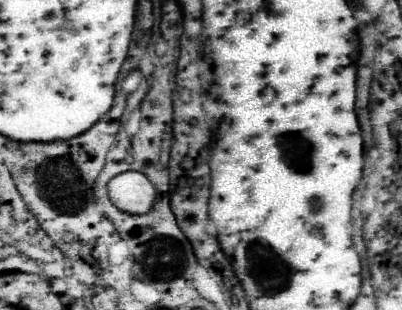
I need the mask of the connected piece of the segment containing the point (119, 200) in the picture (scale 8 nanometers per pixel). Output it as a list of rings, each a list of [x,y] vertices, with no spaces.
[[[126,171],[110,179],[108,197],[120,211],[130,215],[144,215],[156,199],[154,185],[140,171]]]

